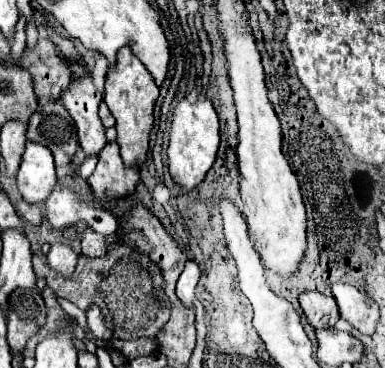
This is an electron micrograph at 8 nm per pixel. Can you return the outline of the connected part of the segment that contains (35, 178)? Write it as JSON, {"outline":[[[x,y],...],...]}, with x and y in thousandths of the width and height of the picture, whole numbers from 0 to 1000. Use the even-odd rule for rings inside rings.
{"outline":[[[70,386],[55,457],[44,467],[44,511],[75,554],[106,554],[148,500],[132,408],[112,391]]]}

